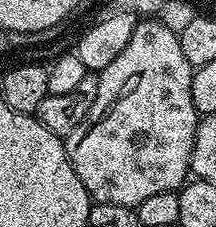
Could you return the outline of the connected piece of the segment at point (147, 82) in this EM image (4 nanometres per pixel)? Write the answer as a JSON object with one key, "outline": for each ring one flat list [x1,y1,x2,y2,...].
{"outline":[[146,17,138,22,128,45,120,49,120,57,98,75,96,101,92,101,88,117,64,139,68,161,93,202,137,209,140,201,156,193,178,191,187,182,200,118,192,101,194,72,188,57,184,57,184,49,180,49,178,33,168,29,158,17]]}

